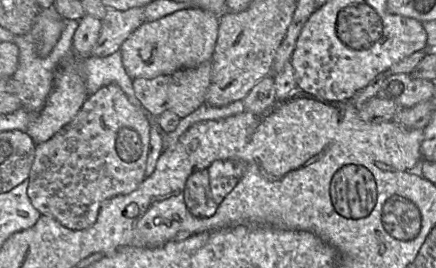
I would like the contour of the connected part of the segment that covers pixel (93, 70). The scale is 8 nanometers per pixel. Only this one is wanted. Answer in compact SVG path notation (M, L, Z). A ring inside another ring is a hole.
M119 51L105 57L88 56L80 62L81 72L88 95L109 84L117 84L126 94L128 100L141 108L150 126L156 123L157 117L144 109L135 95L133 79L127 74Z

